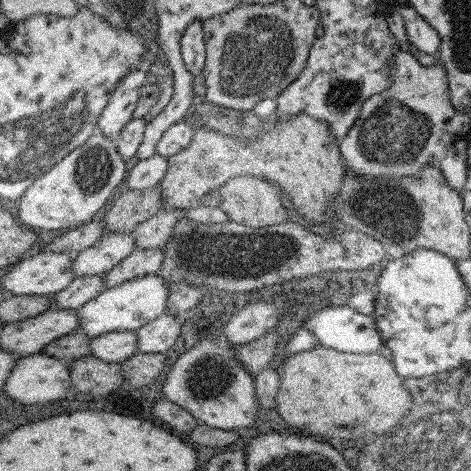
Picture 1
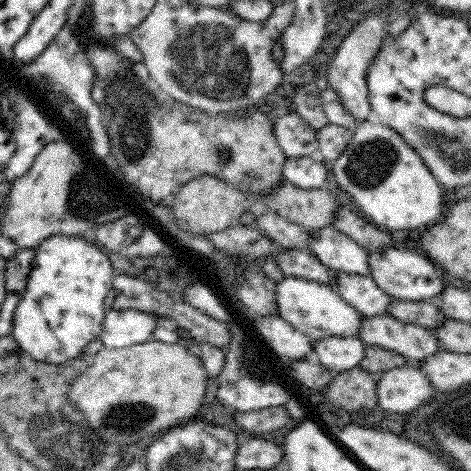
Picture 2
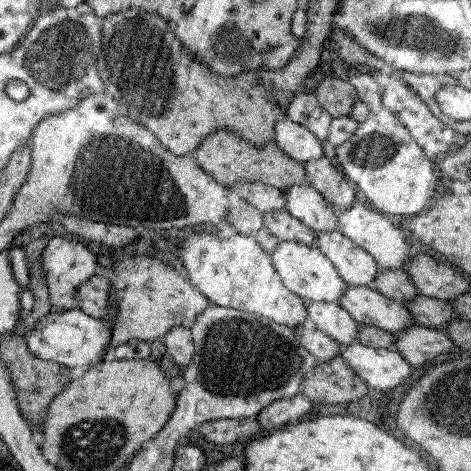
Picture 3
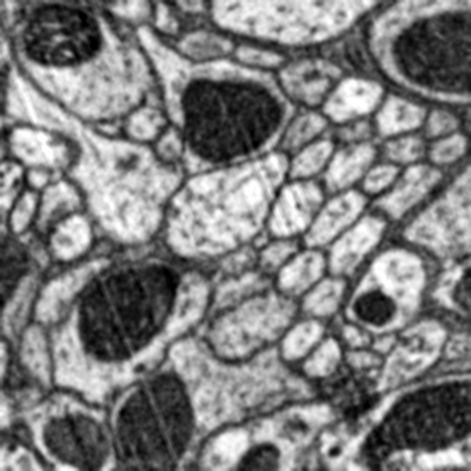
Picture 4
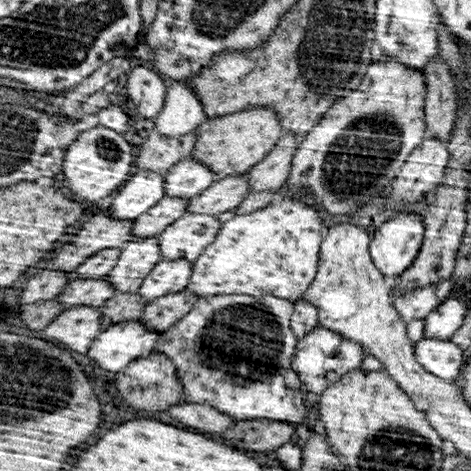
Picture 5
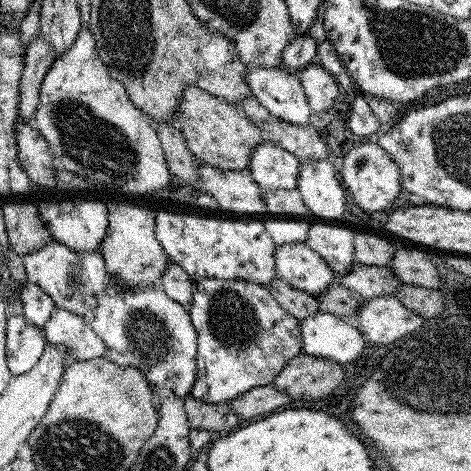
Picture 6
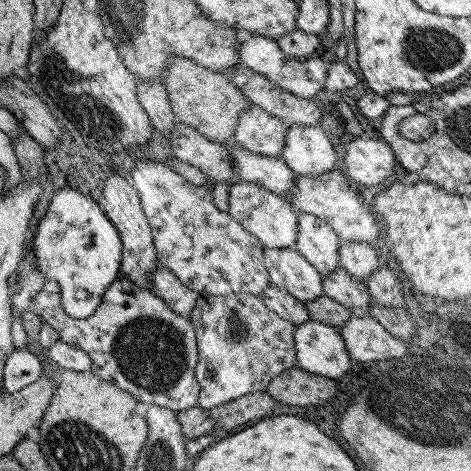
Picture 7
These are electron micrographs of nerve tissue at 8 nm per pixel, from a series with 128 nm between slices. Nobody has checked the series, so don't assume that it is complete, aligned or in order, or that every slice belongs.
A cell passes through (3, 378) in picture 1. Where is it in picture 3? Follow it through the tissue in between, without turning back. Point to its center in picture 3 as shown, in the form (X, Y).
(418, 345)

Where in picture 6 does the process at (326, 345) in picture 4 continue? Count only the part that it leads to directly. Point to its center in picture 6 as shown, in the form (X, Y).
(320, 89)

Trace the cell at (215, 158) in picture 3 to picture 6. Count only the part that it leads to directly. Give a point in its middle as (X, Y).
(217, 133)

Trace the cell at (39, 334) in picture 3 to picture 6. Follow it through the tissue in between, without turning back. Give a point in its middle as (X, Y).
(24, 342)

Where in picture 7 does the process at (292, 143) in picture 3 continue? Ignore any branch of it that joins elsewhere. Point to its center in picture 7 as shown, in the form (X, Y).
(305, 77)

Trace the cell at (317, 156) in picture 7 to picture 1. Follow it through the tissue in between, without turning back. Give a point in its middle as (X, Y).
(48, 273)

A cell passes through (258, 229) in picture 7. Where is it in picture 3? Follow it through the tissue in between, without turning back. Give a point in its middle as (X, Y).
(304, 271)

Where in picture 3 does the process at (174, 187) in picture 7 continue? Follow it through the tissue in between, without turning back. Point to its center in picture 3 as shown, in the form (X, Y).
(235, 273)

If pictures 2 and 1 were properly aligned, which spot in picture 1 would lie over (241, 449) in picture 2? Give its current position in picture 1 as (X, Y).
(248, 466)

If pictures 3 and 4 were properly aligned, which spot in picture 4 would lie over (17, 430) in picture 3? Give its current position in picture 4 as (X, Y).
(0, 62)

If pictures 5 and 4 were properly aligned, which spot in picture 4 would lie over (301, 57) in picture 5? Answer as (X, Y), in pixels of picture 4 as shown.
(184, 432)

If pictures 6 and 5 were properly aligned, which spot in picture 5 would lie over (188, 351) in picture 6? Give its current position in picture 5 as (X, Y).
(297, 369)

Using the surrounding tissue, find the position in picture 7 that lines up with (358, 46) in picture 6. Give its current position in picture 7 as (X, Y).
(369, 44)

